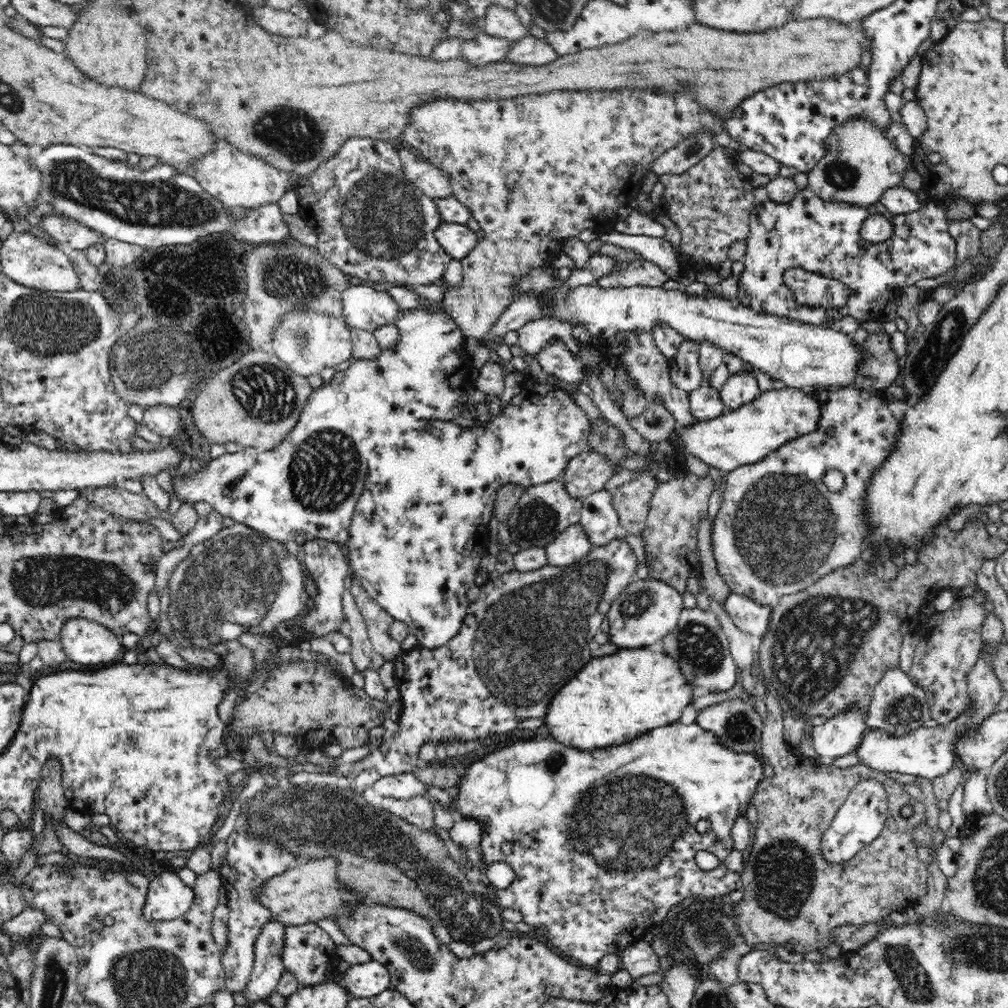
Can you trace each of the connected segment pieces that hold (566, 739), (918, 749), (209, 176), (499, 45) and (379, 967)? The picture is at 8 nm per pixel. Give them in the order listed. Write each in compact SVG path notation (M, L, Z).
M660 646L639 649L618 649L615 653L590 660L582 672L578 672L548 705L544 716L543 730L550 730L550 736L566 746L580 746L580 750L592 750L594 746L612 746L612 742L622 744L638 734L660 728L664 724L674 724L680 720L682 711L693 704L695 686L682 674L675 658L668 656Z
M970 702L965 712L956 716L954 720L946 724L938 724L935 727L920 725L920 728L901 737L894 737L882 729L870 729L870 731L861 738L861 742L854 750L858 755L858 762L866 768L881 773L899 772L900 774L912 774L925 779L932 779L946 774L948 770L954 767L954 752L952 749L953 741L957 736L959 726L966 724L977 711L977 706Z
M222 142L218 150L196 162L195 179L210 196L216 196L226 209L235 206L257 209L260 205L277 203L286 192L295 189L296 185L295 177L289 172L268 164L260 157L248 156L226 142Z
M486 32L467 39L462 45L461 57L473 66L484 66L492 62L504 61L514 42L506 38L498 38Z
M374 961L351 965L340 976L344 980L342 988L354 997L368 998L392 988L390 973L382 964Z

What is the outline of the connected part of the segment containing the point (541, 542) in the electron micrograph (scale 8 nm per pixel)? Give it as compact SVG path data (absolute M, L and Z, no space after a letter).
M548 482L524 488L520 500L506 518L510 540L518 544L521 550L532 547L545 547L550 544L568 526L576 524L581 519L582 501L572 499L568 491L558 482Z

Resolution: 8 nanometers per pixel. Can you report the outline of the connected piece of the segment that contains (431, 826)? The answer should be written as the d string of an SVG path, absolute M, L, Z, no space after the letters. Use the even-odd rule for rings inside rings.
M418 794L418 796L411 796L406 800L398 800L396 798L392 801L383 801L381 806L388 813L406 820L419 830L431 832L431 834L435 834L444 842L449 839L449 832L436 826L435 810L432 800L427 795Z

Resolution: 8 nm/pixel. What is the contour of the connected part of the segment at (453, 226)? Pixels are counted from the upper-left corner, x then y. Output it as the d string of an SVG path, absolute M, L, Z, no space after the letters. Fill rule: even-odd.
M444 221L436 228L435 237L442 249L459 261L470 254L478 240L476 234L466 225Z

